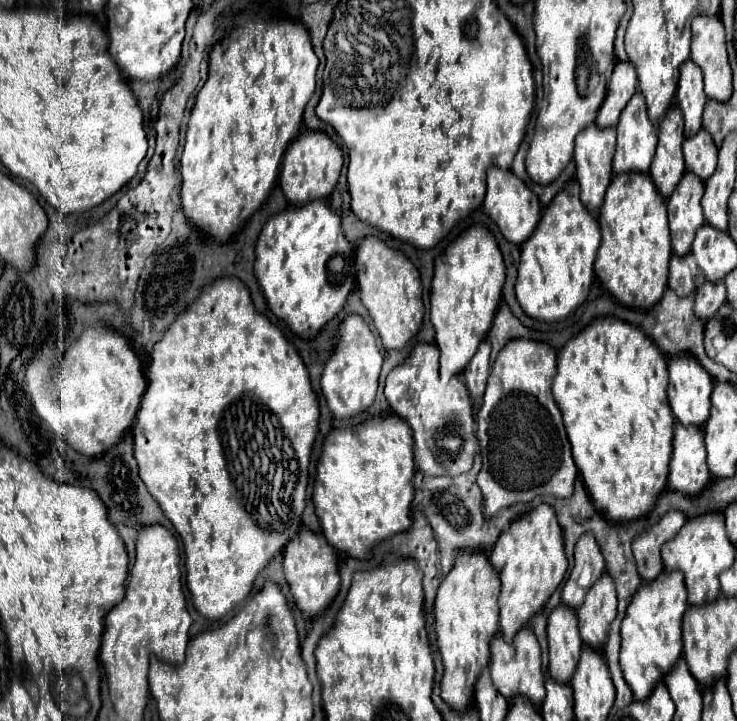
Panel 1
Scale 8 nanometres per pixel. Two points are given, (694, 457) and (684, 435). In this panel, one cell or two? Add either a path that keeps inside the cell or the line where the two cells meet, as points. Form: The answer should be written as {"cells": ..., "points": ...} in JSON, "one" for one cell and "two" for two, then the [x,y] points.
{"cells":"one","points":[[693,457]]}

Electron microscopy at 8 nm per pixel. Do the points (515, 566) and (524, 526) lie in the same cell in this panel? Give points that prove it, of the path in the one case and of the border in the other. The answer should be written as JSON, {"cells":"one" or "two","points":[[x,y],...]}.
{"cells":"one","points":[[525,546]]}

